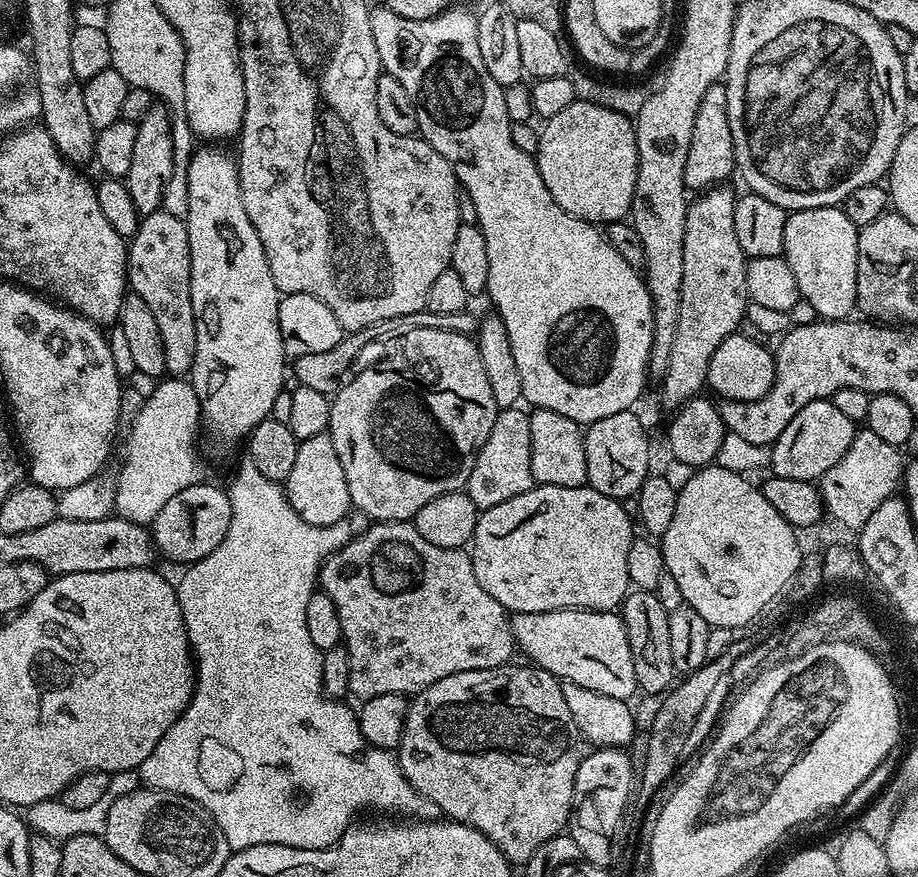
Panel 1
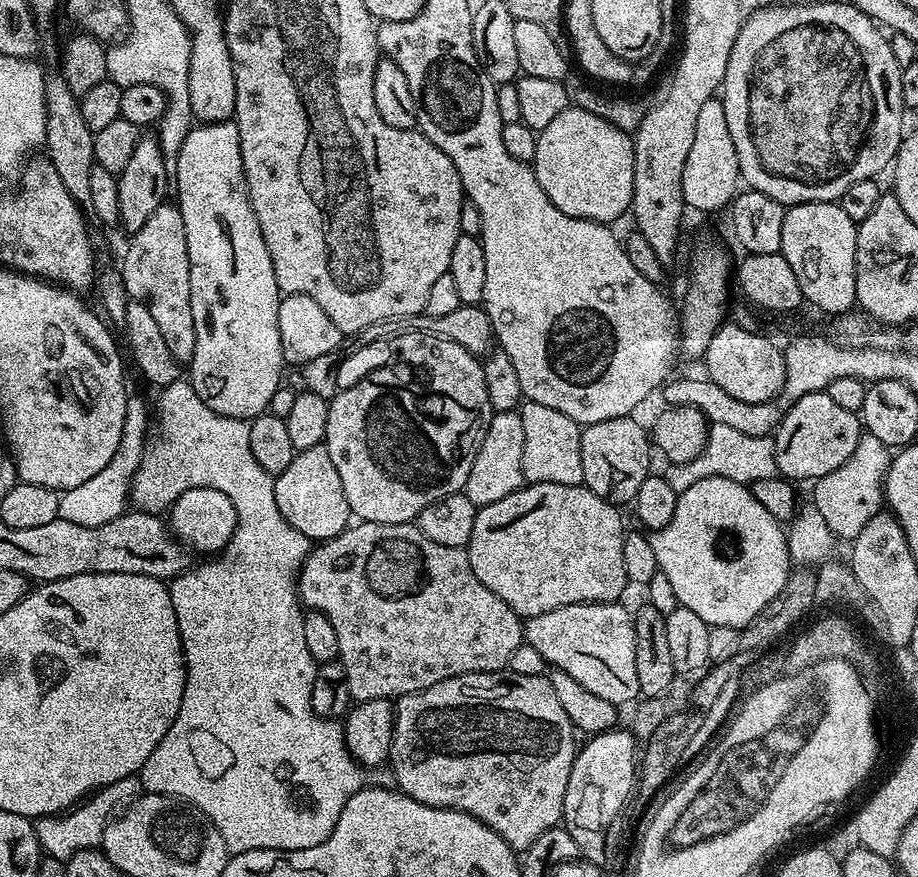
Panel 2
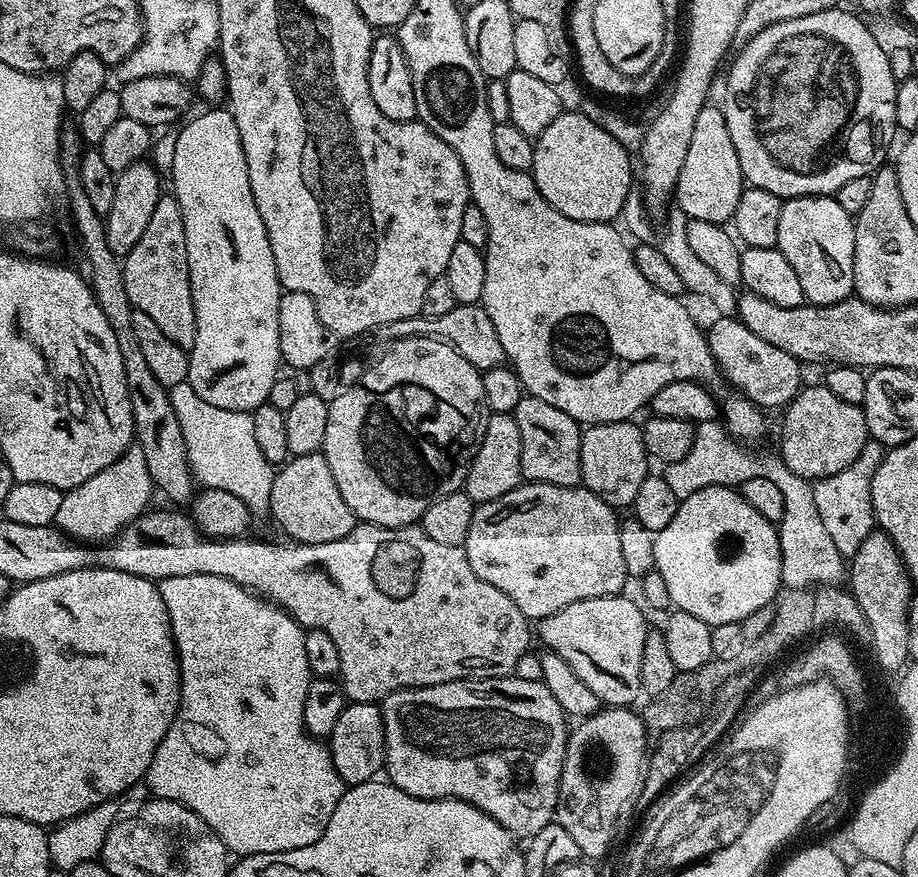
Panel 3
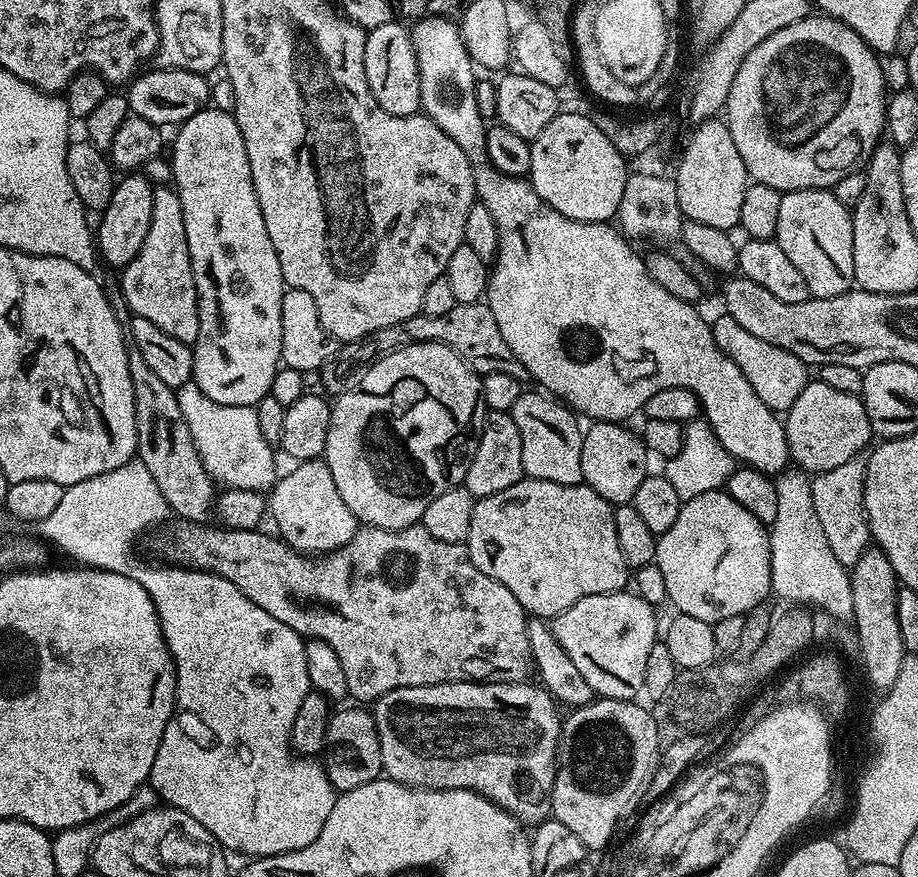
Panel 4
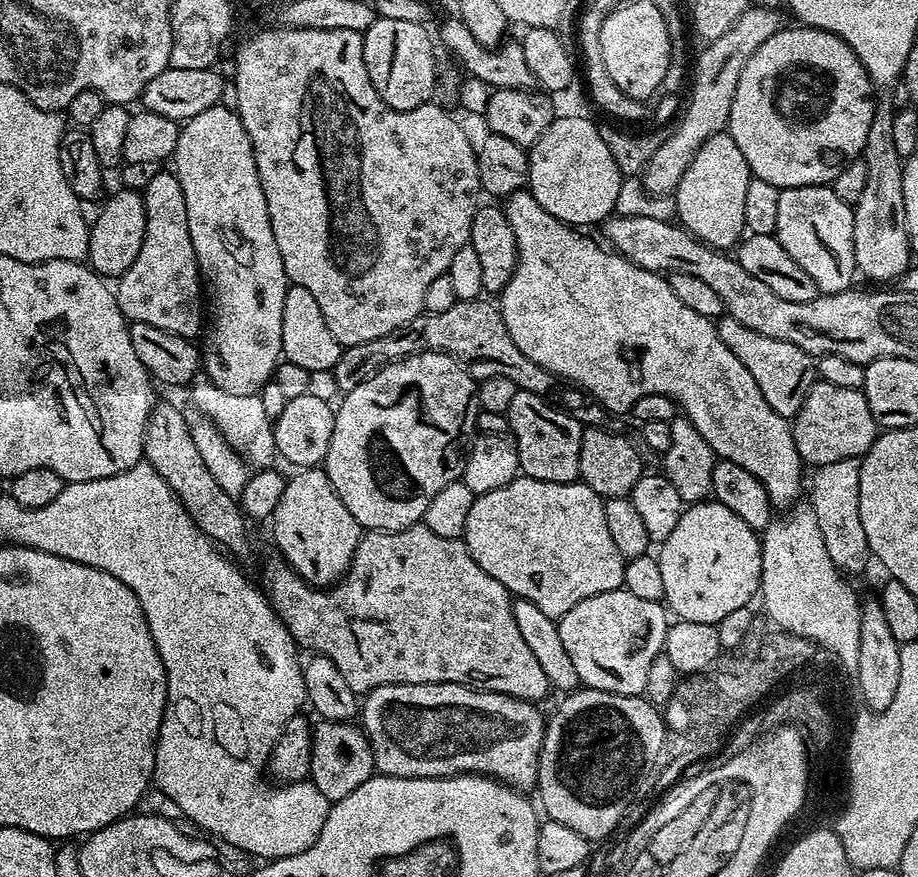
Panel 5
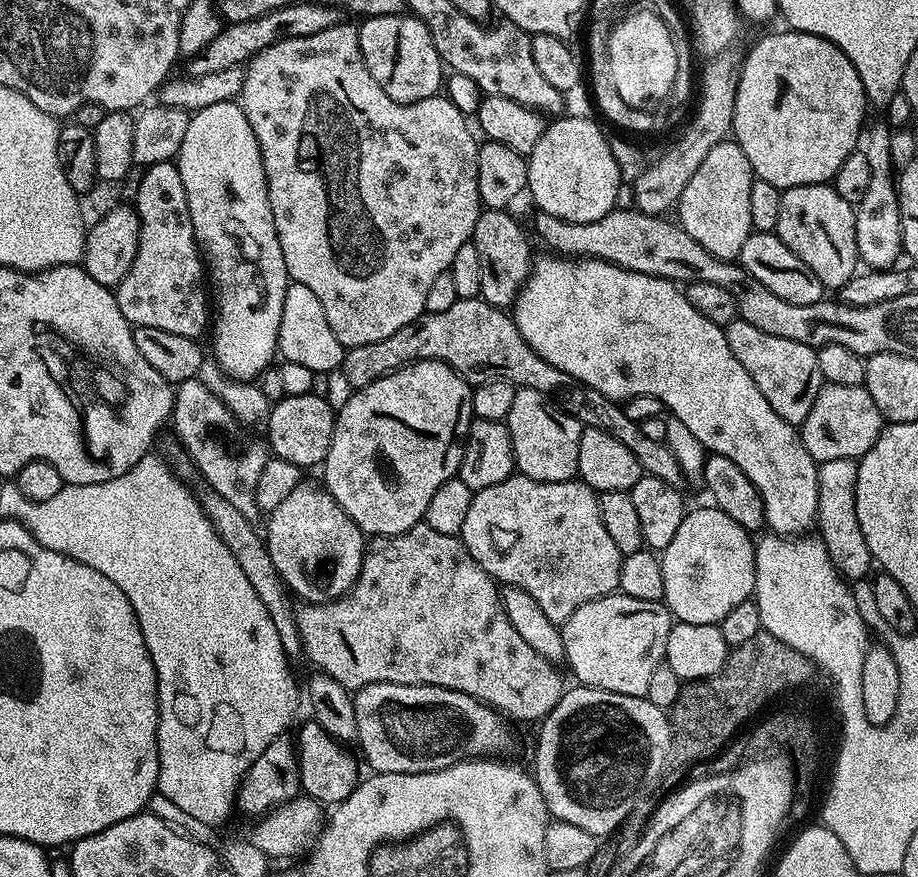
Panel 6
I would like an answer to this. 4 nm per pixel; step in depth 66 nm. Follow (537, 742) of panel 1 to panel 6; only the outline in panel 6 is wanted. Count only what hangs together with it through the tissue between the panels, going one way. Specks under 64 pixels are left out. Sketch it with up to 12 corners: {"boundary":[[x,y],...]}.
{"boundary":[[371,684],[356,740],[376,772],[504,754],[509,721],[458,690]]}

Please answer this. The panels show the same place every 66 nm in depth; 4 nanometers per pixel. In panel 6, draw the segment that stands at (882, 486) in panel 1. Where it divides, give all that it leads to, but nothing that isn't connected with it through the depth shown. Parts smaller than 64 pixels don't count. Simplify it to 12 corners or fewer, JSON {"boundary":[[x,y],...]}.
{"boundary":[[856,460],[819,461],[815,527],[848,582],[874,568]]}

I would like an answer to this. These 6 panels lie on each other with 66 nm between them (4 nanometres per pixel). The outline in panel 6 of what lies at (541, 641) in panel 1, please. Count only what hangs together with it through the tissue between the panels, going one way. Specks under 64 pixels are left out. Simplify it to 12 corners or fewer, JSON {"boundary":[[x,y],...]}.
{"boundary":[[623,594],[562,625],[581,685],[647,697],[674,617]]}

